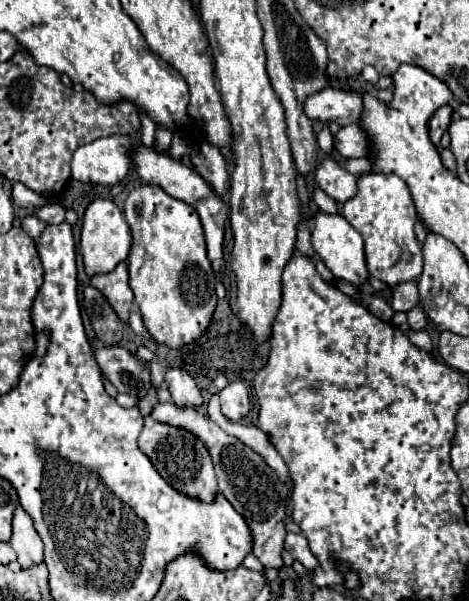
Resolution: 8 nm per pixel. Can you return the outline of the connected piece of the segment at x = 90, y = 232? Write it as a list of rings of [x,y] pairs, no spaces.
[[[95,199],[83,217],[83,231],[81,231],[81,243],[79,243],[85,273],[89,277],[109,273],[117,267],[117,263],[125,261],[131,249],[131,229],[123,217],[123,211],[111,201],[111,199]]]

